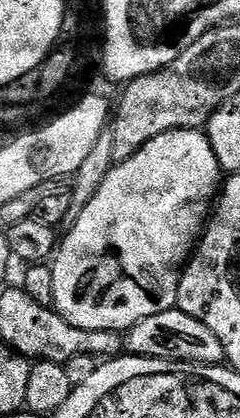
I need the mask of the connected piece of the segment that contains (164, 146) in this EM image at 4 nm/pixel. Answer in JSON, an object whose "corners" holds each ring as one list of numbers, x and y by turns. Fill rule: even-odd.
{"corners":[[202,129,165,132,149,140,129,160,115,163,105,176,105,184,97,188,97,196,77,216,77,224,69,227,64,238,62,235,53,255,54,310,73,328,126,332,157,312,176,309,179,275,205,229,220,190,219,161]]}

